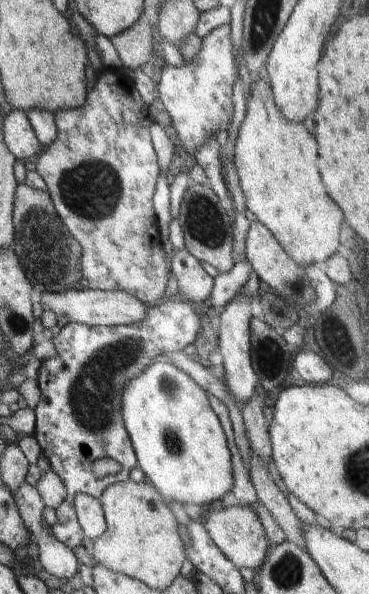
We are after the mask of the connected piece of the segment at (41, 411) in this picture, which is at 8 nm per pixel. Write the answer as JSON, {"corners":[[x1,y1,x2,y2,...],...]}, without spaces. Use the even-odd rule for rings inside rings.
{"corners":[[172,297,148,307,146,316,136,324,105,327,66,323,58,336,51,338,57,355,41,362,37,379,40,400,35,408,33,437,66,486,67,495,55,510,57,521,52,532,70,550,78,550,85,538,74,506,76,494,99,499,108,486,130,480,130,472,137,467,120,404,126,382,138,378,156,358,163,358,168,352,180,352,192,344,202,328,198,314,202,310,202,305],[102,458,115,460,122,469,116,475,95,476,92,466]]}

